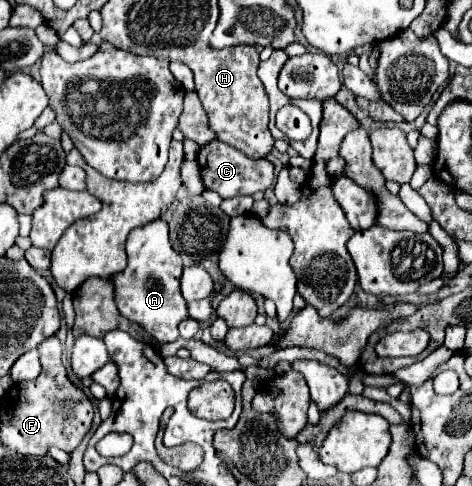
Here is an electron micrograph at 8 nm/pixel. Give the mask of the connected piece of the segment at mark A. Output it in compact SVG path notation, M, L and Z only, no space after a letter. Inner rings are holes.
M163 218L135 228L127 238L129 264L121 276L111 276L115 288L115 304L119 312L147 330L159 344L179 338L179 322L187 318L187 302L179 290L179 278L183 272L181 256L171 248L169 228Z

